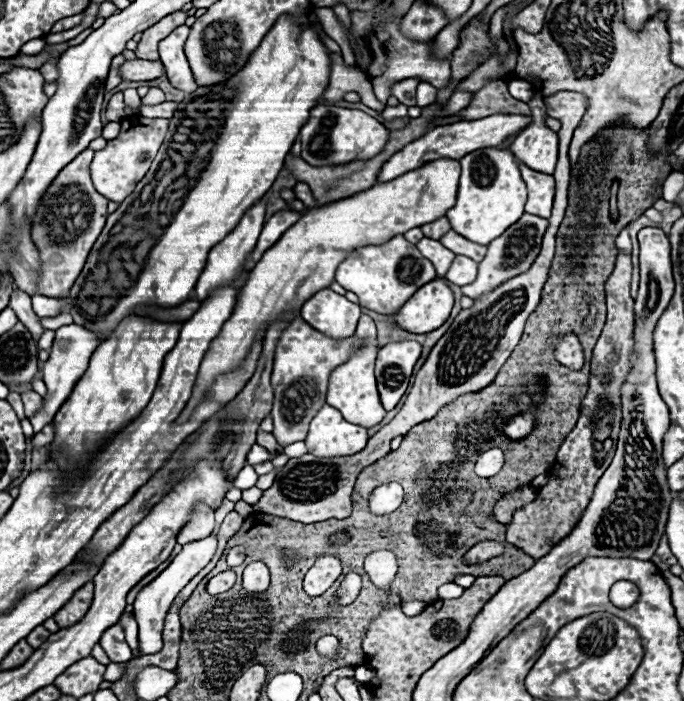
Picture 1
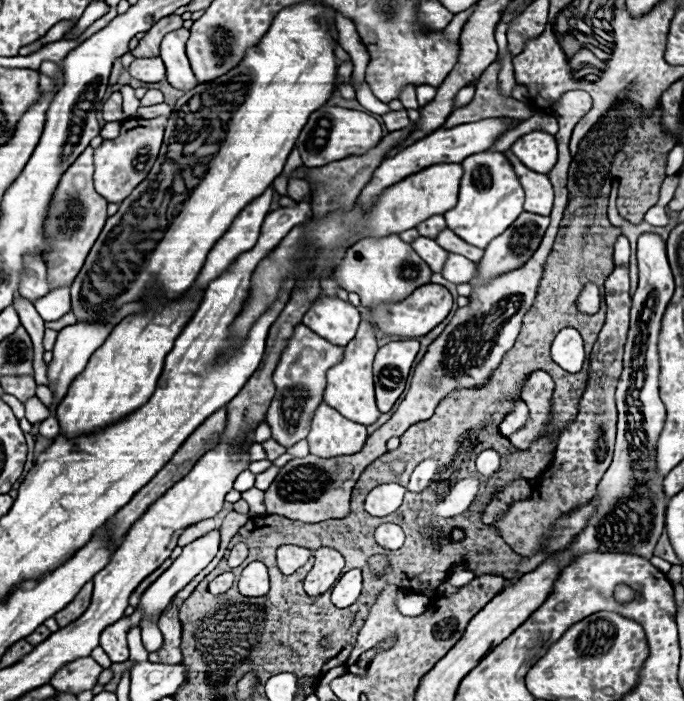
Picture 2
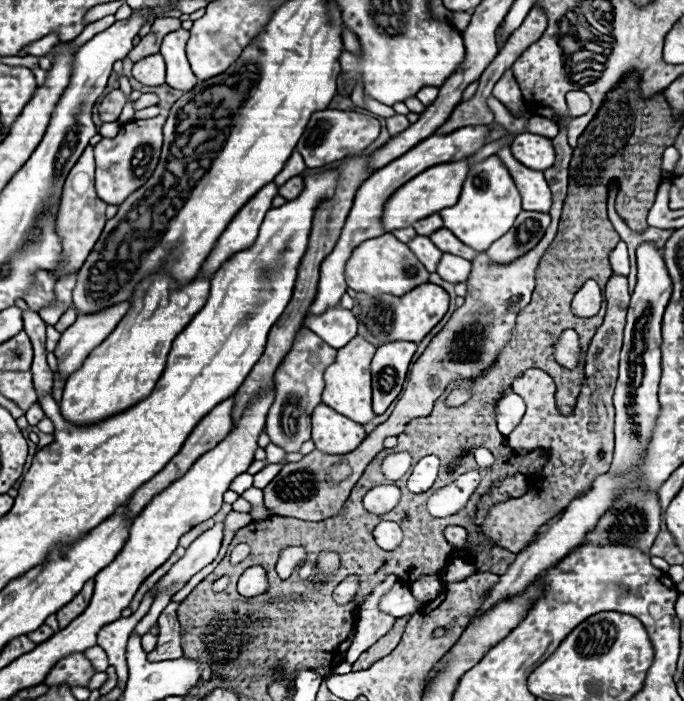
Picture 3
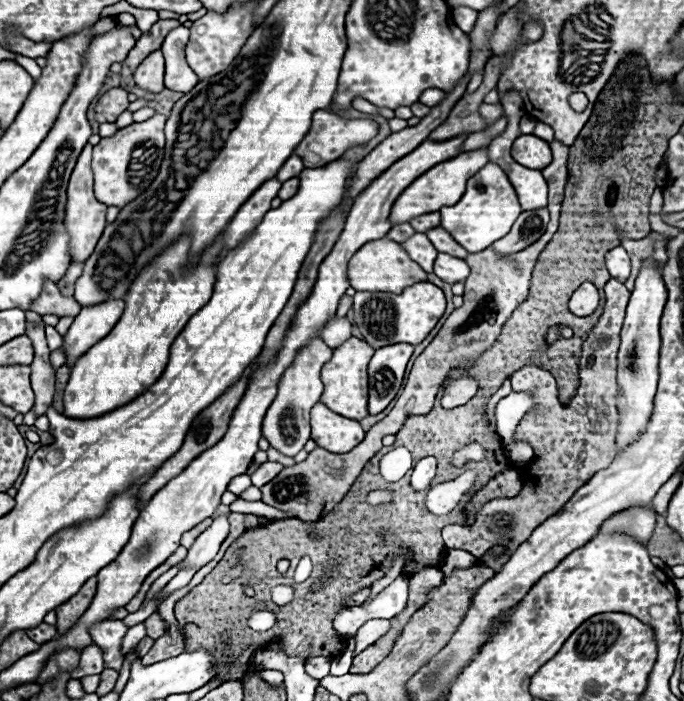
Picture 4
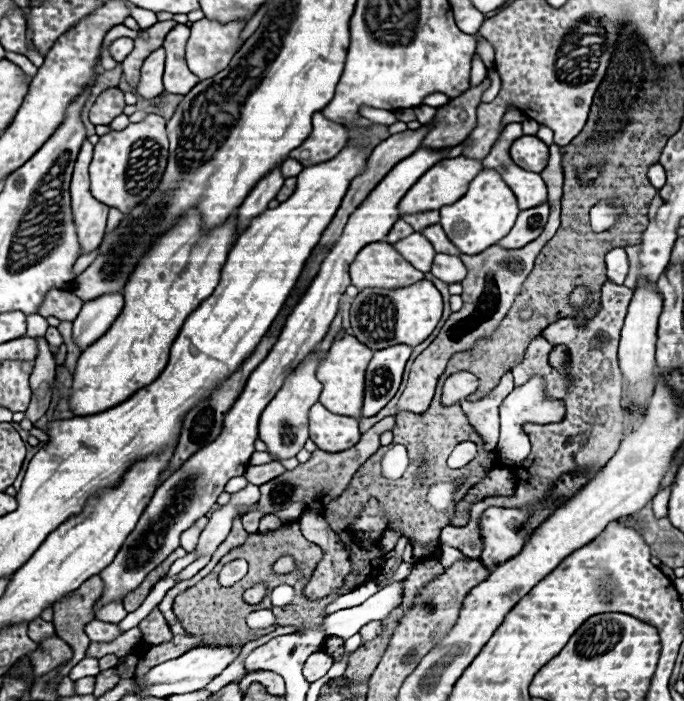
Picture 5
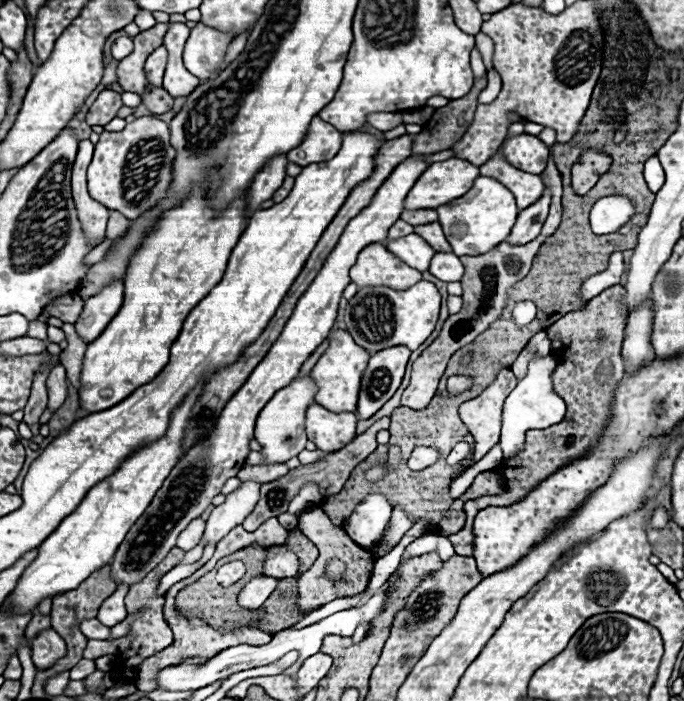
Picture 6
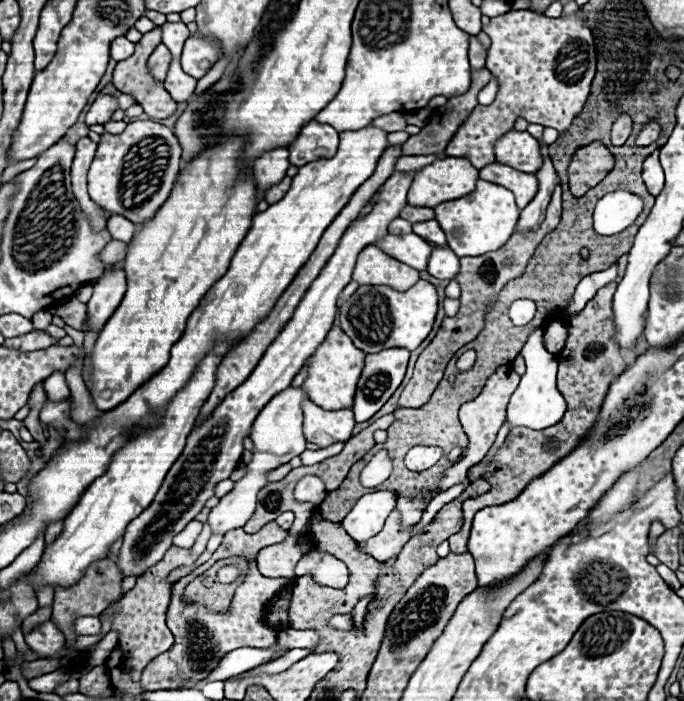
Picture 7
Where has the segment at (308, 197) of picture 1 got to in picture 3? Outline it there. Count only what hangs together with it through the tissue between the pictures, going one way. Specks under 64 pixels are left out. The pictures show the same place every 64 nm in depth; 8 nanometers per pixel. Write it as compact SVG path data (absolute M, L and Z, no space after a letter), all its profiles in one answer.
M294 176L294 178L290 178L290 180L280 188L280 196L286 198L286 200L294 200L294 198L302 192L302 188L304 188L302 176Z

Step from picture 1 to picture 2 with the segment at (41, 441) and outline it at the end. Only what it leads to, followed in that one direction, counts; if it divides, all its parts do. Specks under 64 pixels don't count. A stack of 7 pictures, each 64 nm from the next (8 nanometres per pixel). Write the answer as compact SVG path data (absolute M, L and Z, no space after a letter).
M54 416L48 417L46 420L41 422L39 433L40 435L54 439L60 432L60 426L58 420Z

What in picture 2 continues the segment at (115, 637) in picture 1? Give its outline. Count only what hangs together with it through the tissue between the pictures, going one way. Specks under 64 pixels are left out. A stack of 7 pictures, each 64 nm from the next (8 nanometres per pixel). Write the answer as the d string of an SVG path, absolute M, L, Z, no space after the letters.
M136 610L132 616L124 616L118 622L110 624L102 634L100 634L100 646L104 652L110 656L112 662L126 662L128 660L128 646L126 646L126 634L130 628L138 626L142 620L142 610Z

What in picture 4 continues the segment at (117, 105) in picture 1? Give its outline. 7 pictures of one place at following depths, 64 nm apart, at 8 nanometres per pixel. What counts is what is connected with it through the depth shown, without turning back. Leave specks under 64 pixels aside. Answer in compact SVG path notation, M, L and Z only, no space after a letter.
M112 88L106 94L100 96L100 100L96 102L94 108L94 118L96 122L104 124L104 122L114 122L126 108L128 108L128 92L122 88Z

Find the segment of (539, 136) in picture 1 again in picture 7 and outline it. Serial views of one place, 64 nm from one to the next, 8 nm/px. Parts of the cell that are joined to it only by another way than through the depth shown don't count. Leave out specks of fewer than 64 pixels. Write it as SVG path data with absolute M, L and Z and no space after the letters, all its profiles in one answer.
M510 130L494 146L496 162L508 164L520 172L538 172L542 166L540 146L528 132Z

